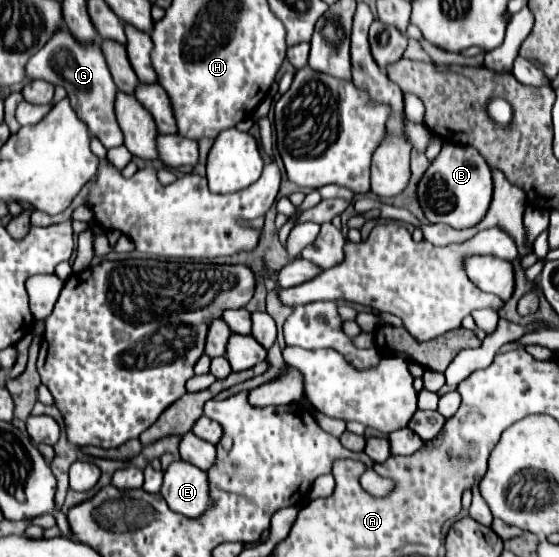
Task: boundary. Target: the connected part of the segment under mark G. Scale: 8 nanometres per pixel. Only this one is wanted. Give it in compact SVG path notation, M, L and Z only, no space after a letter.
M60 29L46 47L42 47L26 65L26 73L30 79L44 79L54 85L62 85L68 93L68 99L80 117L82 123L86 123L88 131L100 139L100 143L106 149L120 147L124 143L122 131L116 121L114 113L114 99L116 99L116 85L110 77L110 69L106 65L106 59L100 51L100 45L78 45L66 29Z

